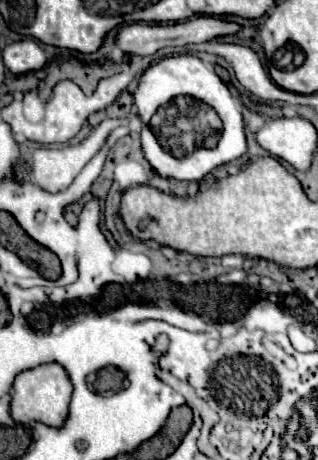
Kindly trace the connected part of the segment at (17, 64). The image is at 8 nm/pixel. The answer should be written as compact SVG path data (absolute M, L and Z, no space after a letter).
M21 40L5 46L3 62L13 74L25 74L43 68L47 58L45 52L33 40Z

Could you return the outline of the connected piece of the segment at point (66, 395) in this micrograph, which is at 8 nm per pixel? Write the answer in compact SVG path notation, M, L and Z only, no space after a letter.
M39 364L35 368L23 370L21 374L15 376L15 384L11 390L11 416L17 422L29 422L29 420L37 420L37 422L45 422L45 424L63 424L65 416L67 416L67 406L73 394L73 384L69 380L67 370L57 364Z

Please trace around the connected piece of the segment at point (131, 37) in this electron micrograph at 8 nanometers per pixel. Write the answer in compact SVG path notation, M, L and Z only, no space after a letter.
M197 16L197 18L191 18L187 22L179 22L175 26L145 26L145 24L123 26L117 32L115 44L125 54L131 54L131 56L151 56L151 54L155 54L157 50L161 50L165 46L185 46L185 44L191 44L191 42L207 42L207 40L213 40L213 38L235 34L239 30L241 30L241 26L237 22L221 20L221 18L215 18L215 16Z

